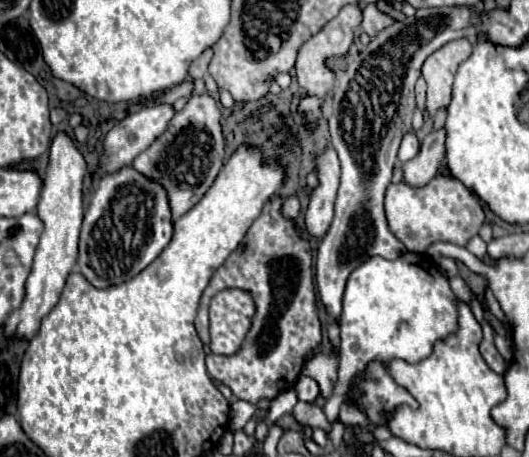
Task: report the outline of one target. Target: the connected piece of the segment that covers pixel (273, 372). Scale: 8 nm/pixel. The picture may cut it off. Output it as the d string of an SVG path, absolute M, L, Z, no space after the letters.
M274 196L270 202L266 202L260 218L254 220L246 238L214 272L202 294L196 316L196 330L200 334L204 332L204 312L216 292L224 288L240 288L250 292L256 312L242 346L230 356L206 354L206 368L208 374L220 384L228 386L238 400L254 406L264 398L274 400L278 394L294 388L298 376L302 374L306 354L320 344L312 248L310 242L300 236L296 220L282 214L282 202L284 196Z

